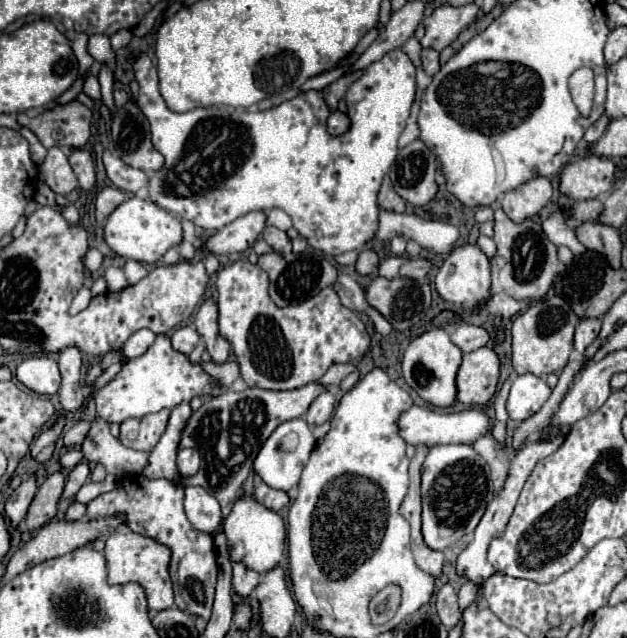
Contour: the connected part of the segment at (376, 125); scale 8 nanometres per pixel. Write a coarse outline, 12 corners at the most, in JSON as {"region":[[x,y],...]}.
{"region":[[139,55],[155,205],[209,231],[279,207],[331,257],[375,237],[417,68],[327,133],[319,91],[173,113]]}

